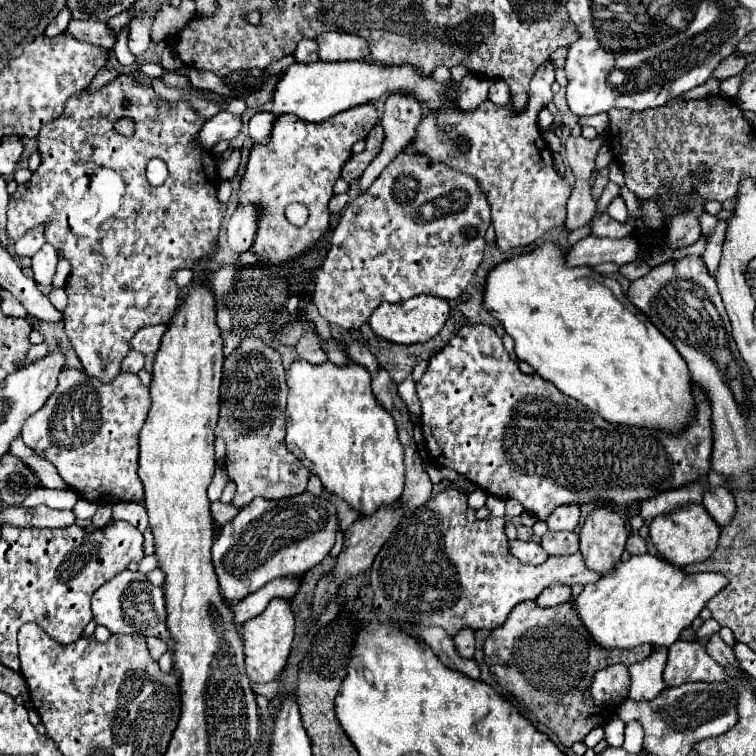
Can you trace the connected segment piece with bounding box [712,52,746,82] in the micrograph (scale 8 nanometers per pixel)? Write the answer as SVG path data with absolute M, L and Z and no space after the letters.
M734 52L728 58L724 59L719 66L714 70L712 77L720 82L728 79L731 76L737 75L746 67L746 58L740 56L738 52Z

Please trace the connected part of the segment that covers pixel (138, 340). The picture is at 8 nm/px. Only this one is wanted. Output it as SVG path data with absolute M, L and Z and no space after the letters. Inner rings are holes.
M160 323L160 325L148 325L148 327L142 327L134 339L130 341L132 349L134 351L140 351L144 355L148 353L156 353L160 349L160 339L164 335L164 331L168 329L168 323Z

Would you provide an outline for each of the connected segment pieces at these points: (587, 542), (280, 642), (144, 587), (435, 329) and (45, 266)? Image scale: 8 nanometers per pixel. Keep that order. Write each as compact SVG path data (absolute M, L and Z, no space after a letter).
M596 507L580 531L580 551L592 571L610 573L620 561L628 533L624 519L612 507Z
M284 599L270 601L270 605L256 619L250 619L242 625L248 677L254 679L256 683L268 683L268 681L278 679L290 655L292 639L294 639L294 615L292 615L290 603Z
M122 571L114 579L106 581L92 595L92 613L98 625L108 627L112 633L140 633L152 635L170 643L170 631L166 627L166 601L160 587L152 585L146 575L138 571Z
M414 295L402 303L382 303L372 315L370 315L370 327L372 331L392 343L412 345L412 343L424 343L440 333L446 319L450 317L450 305L448 301L432 295Z
M44 245L36 255L32 255L32 273L38 285L52 285L52 277L56 271L58 253L52 245Z

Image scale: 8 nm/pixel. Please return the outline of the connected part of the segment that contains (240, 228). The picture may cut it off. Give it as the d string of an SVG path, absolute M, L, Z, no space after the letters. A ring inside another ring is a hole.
M248 203L248 205L238 205L236 211L232 213L230 221L228 221L228 243L230 249L238 255L246 249L252 247L254 237L256 237L256 219L260 215L260 207L256 207L256 203Z

